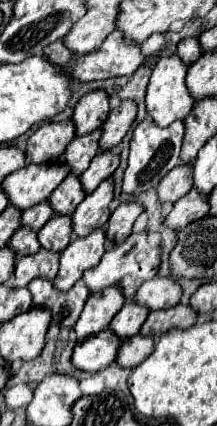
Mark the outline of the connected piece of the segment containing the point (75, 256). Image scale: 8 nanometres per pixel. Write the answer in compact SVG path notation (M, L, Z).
M94 229L84 239L74 239L60 253L60 269L54 277L54 287L58 291L68 291L82 277L84 271L98 265L102 253L106 251L104 229Z

